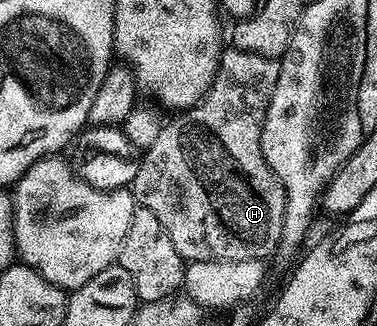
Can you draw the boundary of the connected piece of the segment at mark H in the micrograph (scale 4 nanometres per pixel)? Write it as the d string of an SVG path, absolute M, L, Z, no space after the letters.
M225 47L219 55L216 73L205 96L192 108L177 111L173 115L176 116L173 120L165 119L158 130L158 138L154 140L149 148L143 149L141 156L144 157L139 157L136 173L130 185L132 197L136 200L139 207L150 210L150 214L154 214L154 218L158 218L158 222L162 222L162 230L166 230L166 234L170 234L170 242L174 242L174 250L178 250L178 254L186 262L216 261L218 263L234 263L245 262L251 259L267 261L272 253L275 252L277 245L285 237L284 211L286 210L286 194L284 193L282 182L276 177L274 170L270 170L270 166L262 154L264 119L268 113L270 98L274 94L274 86L278 82L279 73L279 59L271 60L262 54L254 54L241 48Z

